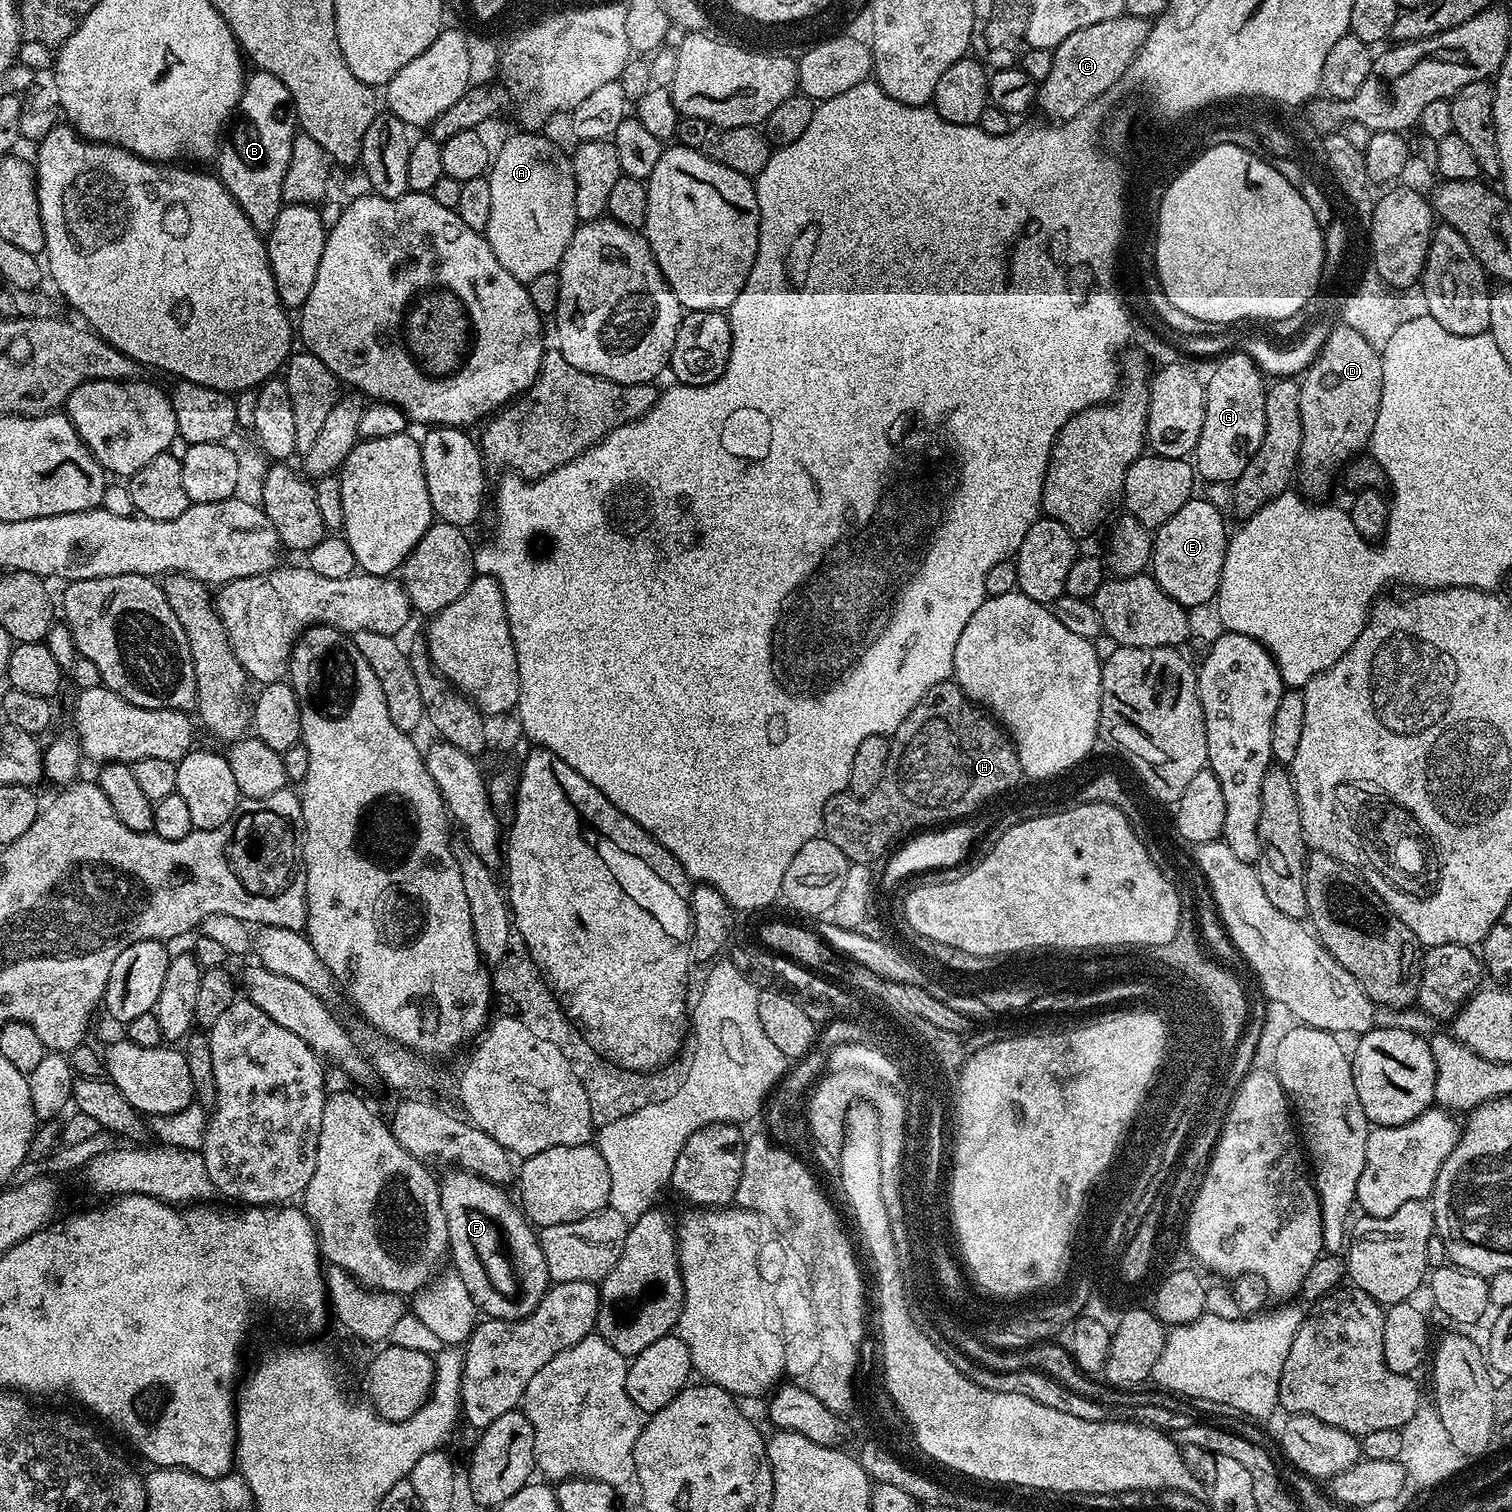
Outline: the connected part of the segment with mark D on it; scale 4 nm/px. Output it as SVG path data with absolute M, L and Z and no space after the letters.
M1336 326L1329 334L1320 353L1300 380L1302 410L1302 446L1298 465L1298 488L1305 497L1324 498L1332 488L1332 472L1339 473L1367 444L1373 443L1374 426L1378 422L1382 402L1382 362L1380 354L1353 327Z

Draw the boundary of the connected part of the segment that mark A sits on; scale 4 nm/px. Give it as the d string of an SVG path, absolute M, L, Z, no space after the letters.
M519 130L500 149L495 149L494 159L491 161L490 167L486 173L490 182L490 222L486 229L486 239L490 250L494 250L494 258L498 258L498 262L502 262L502 270L506 270L515 280L527 282L538 278L538 274L546 274L547 272L556 272L560 267L562 258L566 254L566 246L570 246L570 238L575 234L578 221L576 211L574 210L574 170L572 169L572 161L569 153L563 152L558 145L546 137L540 136L536 130Z

